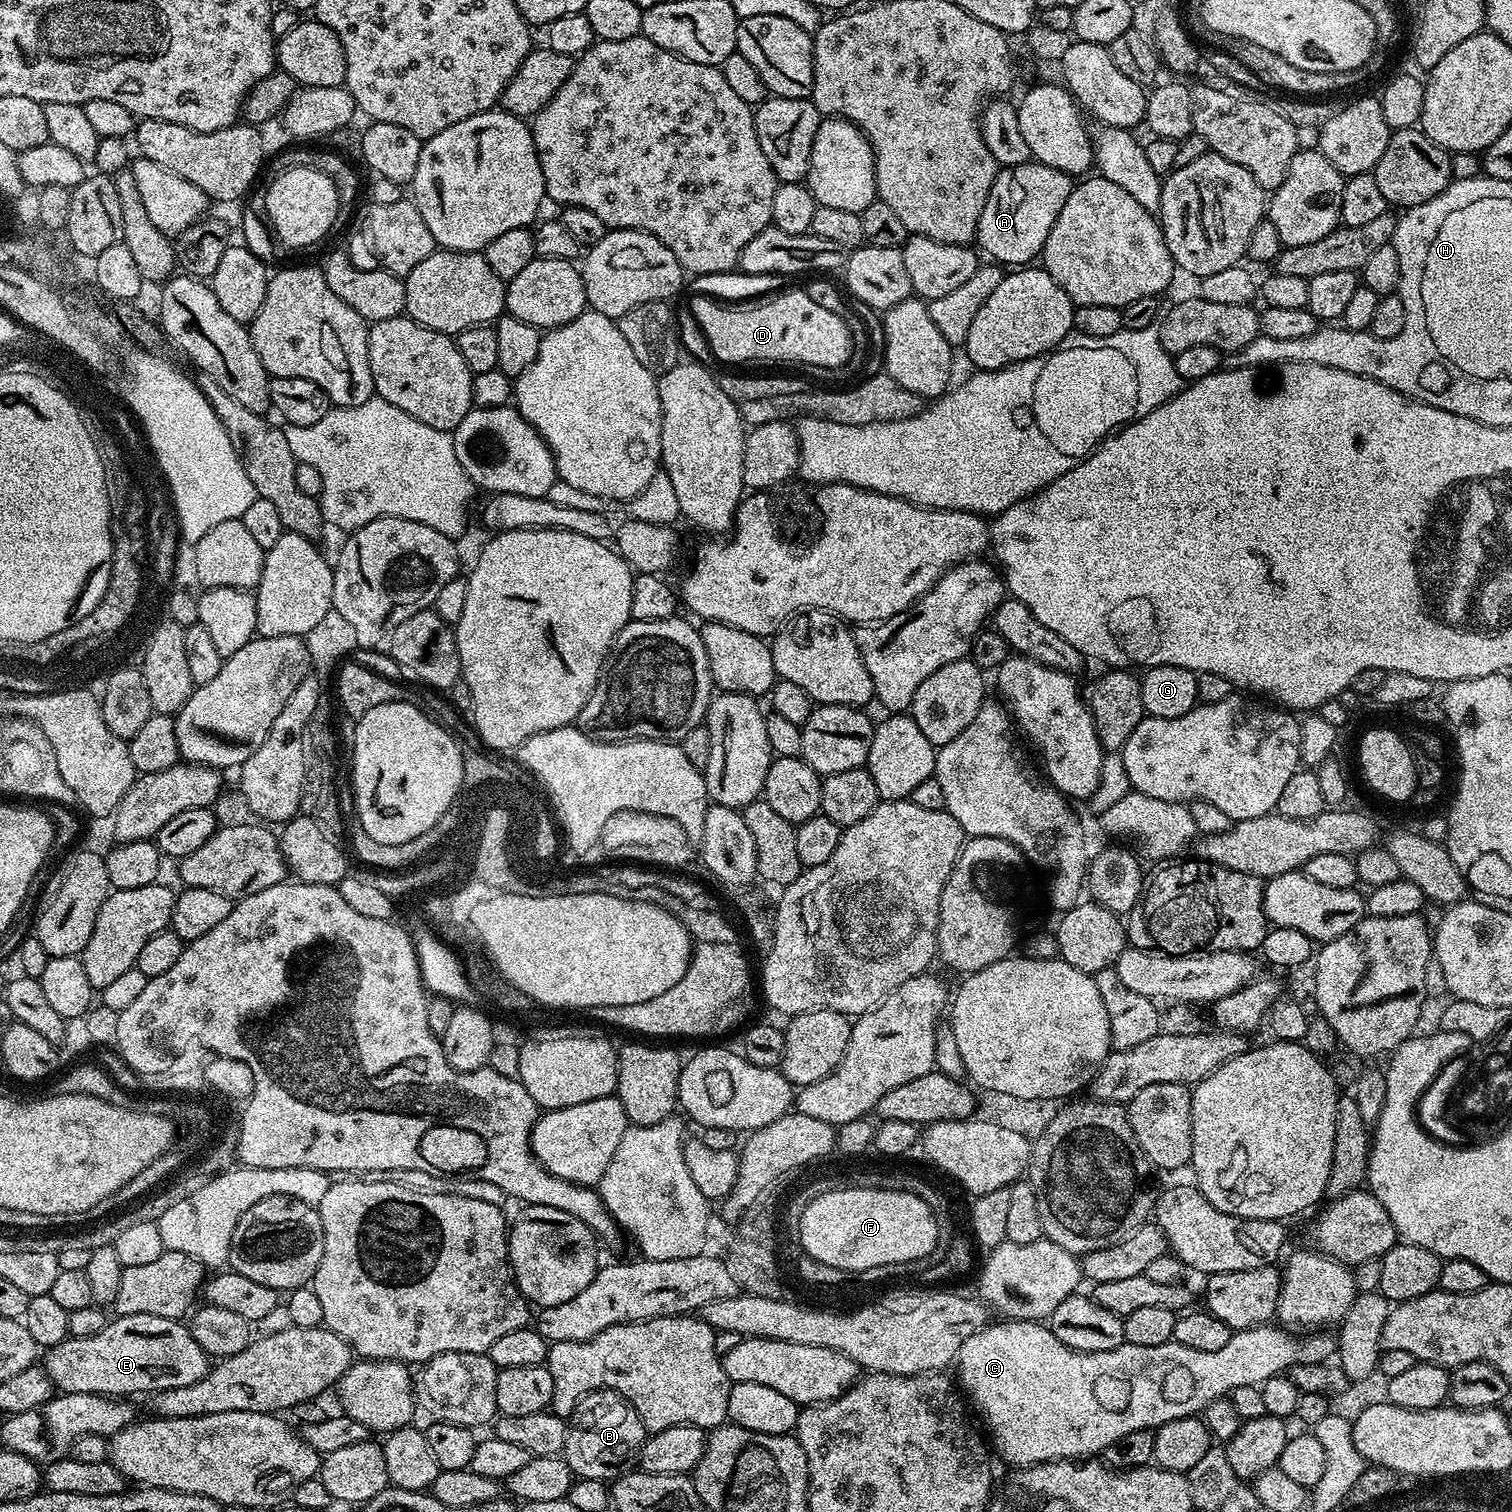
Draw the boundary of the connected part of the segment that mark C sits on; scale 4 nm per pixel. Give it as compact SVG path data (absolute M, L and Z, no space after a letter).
M1005 1319L1000 1323L1004 1324L992 1322L989 1323L987 1328L970 1334L970 1338L966 1338L966 1342L962 1342L954 1364L955 1367L960 1367L958 1384L962 1389L963 1395L969 1401L972 1399L976 1403L976 1408L980 1411L980 1416L984 1419L985 1426L988 1427L986 1436L994 1449L995 1455L997 1452L1008 1464L1020 1464L1019 1467L1021 1469L1030 1468L1034 1464L1047 1464L1049 1460L1095 1457L1097 1454L1103 1453L1104 1449L1110 1447L1114 1442L1126 1438L1126 1434L1155 1430L1166 1422L1174 1422L1178 1418L1186 1418L1187 1416L1203 1413L1204 1407L1210 1402L1225 1399L1238 1386L1259 1386L1265 1384L1271 1376L1287 1373L1288 1369L1295 1364L1323 1364L1331 1361L1337 1355L1336 1342L1331 1335L1328 1337L1324 1336L1328 1334L1293 1334L1289 1329L1277 1326L1272 1322L1260 1324L1256 1328L1247 1328L1241 1332L1233 1331L1230 1342L1226 1342L1226 1346L1222 1346L1222 1350L1210 1350L1209 1352L1190 1350L1190 1346L1182 1346L1175 1342L1156 1346L1136 1346L1125 1342L1122 1346L1118 1346L1114 1350L1106 1350L1105 1352L1076 1352L1070 1346L1058 1342L1058 1338L1054 1338L1051 1327L1045 1326L1043 1323L1035 1320L1009 1319Z

